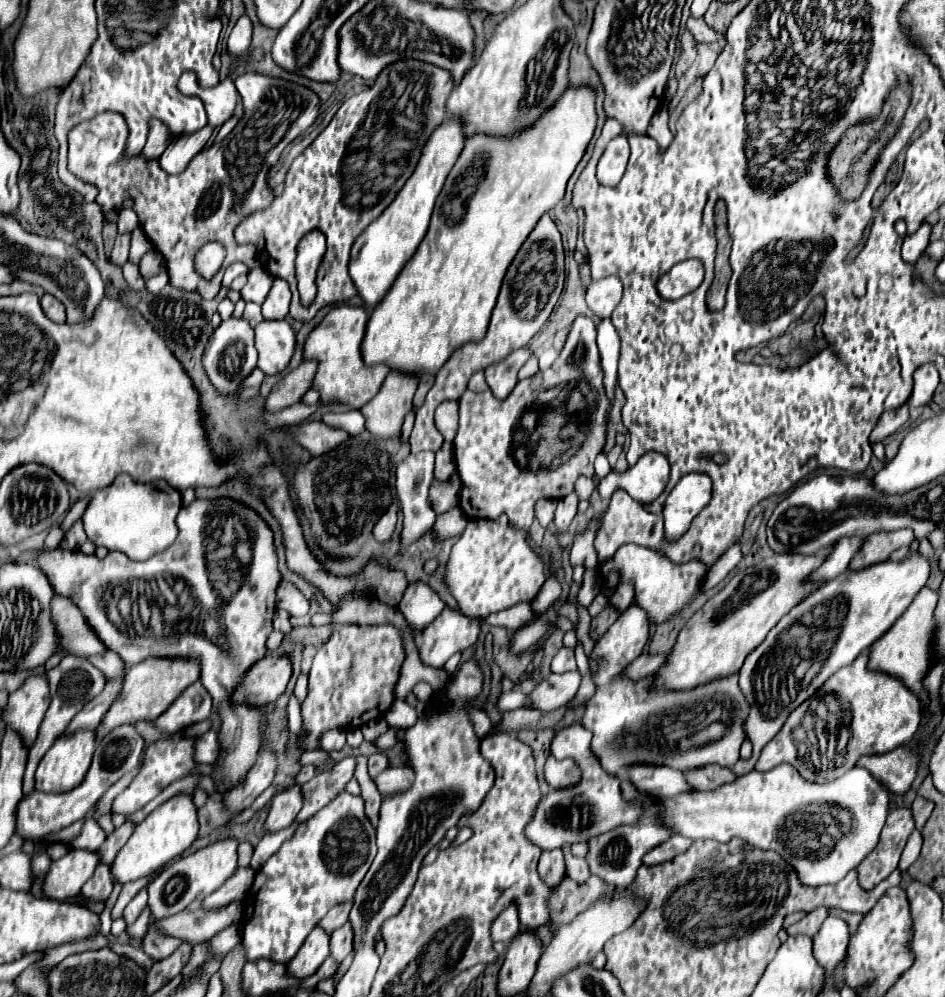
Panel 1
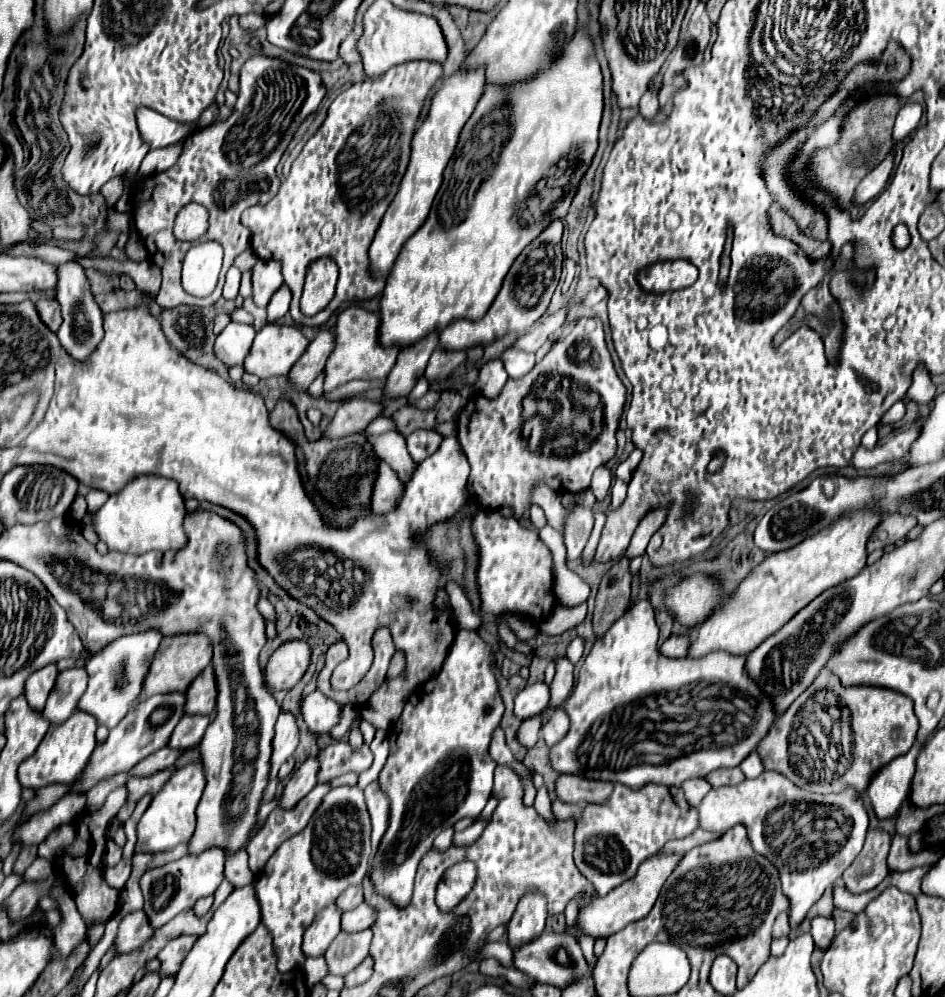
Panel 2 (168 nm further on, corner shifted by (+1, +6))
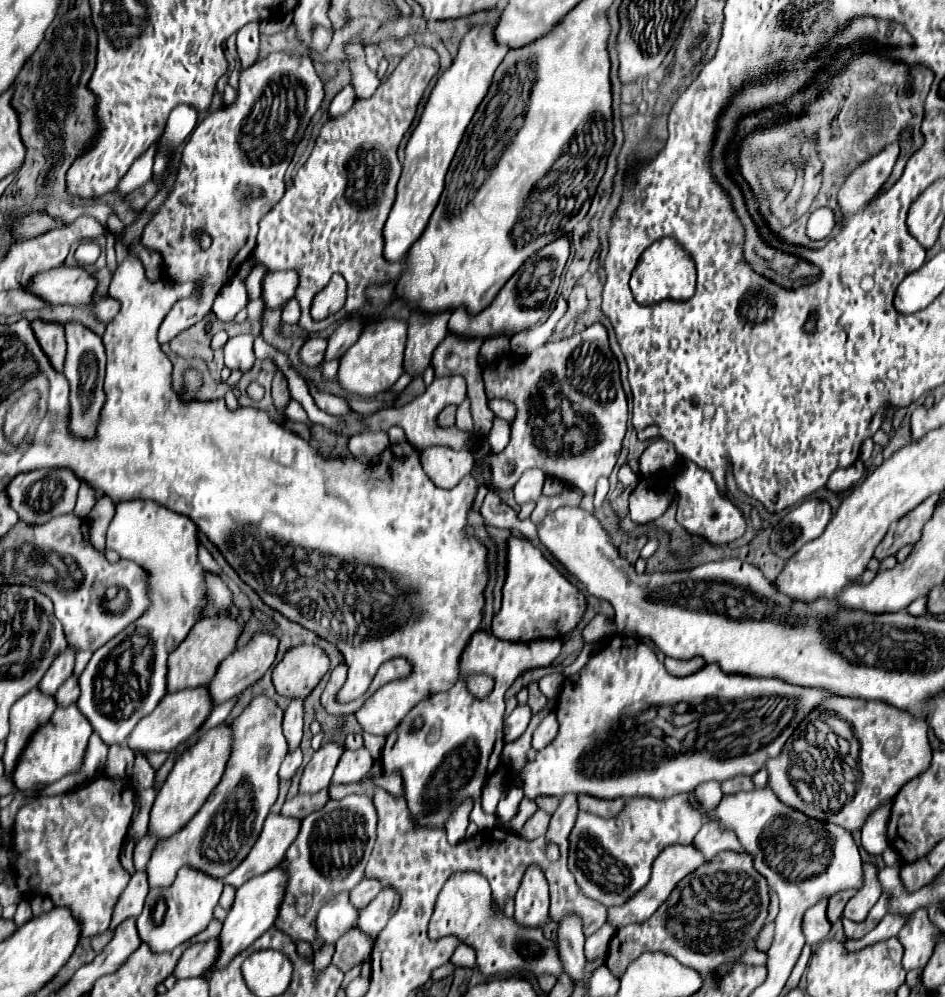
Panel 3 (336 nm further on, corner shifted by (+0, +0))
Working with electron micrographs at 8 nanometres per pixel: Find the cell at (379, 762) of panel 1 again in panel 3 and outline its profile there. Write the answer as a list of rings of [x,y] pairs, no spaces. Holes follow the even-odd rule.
[[[367,748],[359,750],[345,750],[335,774],[333,774],[333,784],[347,784],[347,782],[357,782],[367,776],[367,772],[373,766],[373,758],[367,752]]]

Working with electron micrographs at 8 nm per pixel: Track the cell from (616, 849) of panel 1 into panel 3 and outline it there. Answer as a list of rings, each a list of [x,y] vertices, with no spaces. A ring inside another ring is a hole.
[[[677,794],[665,800],[629,798],[617,818],[599,818],[589,812],[579,812],[569,834],[569,870],[573,872],[585,896],[611,906],[621,906],[635,896],[651,876],[651,864],[669,844],[691,844],[703,824],[703,816],[691,808],[687,794]]]

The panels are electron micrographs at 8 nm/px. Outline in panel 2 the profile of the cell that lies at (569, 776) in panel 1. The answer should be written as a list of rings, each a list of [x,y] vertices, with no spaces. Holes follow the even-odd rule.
[[[560,774],[556,780],[556,796],[568,804],[606,802],[612,792],[612,782],[590,780],[580,774]]]

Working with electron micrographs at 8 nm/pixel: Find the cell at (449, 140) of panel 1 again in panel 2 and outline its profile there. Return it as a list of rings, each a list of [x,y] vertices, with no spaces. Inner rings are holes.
[[[474,70],[474,72],[456,72],[454,76],[446,78],[442,82],[442,88],[434,94],[432,104],[430,104],[430,112],[428,118],[420,124],[420,128],[414,134],[412,140],[412,154],[410,154],[410,164],[408,170],[400,182],[400,190],[396,194],[396,198],[392,200],[392,204],[388,206],[376,234],[374,240],[368,248],[368,258],[370,258],[370,274],[380,278],[386,276],[402,246],[406,244],[406,240],[424,224],[424,220],[428,218],[432,200],[442,184],[442,172],[446,168],[446,164],[450,162],[460,130],[464,128],[464,122],[468,122],[468,118],[472,116],[472,110],[476,108],[476,102],[480,100],[480,94],[484,92],[484,70]]]

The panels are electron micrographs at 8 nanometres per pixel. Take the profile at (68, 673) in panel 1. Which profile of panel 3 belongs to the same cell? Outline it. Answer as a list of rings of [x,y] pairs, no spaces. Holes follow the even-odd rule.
[[[75,674],[69,680],[65,680],[65,684],[61,684],[61,688],[55,692],[55,698],[57,698],[59,706],[69,706],[69,704],[77,702],[77,698],[79,698],[79,682],[77,682]]]

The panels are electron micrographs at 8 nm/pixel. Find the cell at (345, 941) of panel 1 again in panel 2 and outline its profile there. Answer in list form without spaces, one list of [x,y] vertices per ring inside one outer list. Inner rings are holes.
[[[362,902],[356,910],[342,914],[342,930],[348,930],[348,934],[354,934],[356,930],[370,928],[372,922],[374,922],[374,912],[366,902]]]

